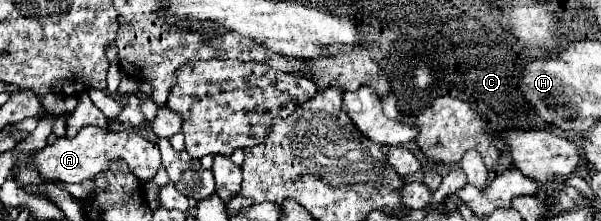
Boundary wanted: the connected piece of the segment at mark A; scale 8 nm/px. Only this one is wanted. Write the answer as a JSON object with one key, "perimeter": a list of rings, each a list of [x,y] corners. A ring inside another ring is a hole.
{"perimeter":[[[84,127],[74,139],[60,137],[56,139],[54,145],[46,145],[40,153],[32,153],[28,157],[28,169],[36,171],[42,179],[54,179],[62,183],[82,183],[94,177],[94,173],[106,169],[106,165],[110,165],[110,161],[114,159],[126,161],[130,171],[142,181],[152,179],[162,163],[158,145],[144,137],[138,137],[134,131],[114,133],[114,131],[102,131],[98,127]]]}

